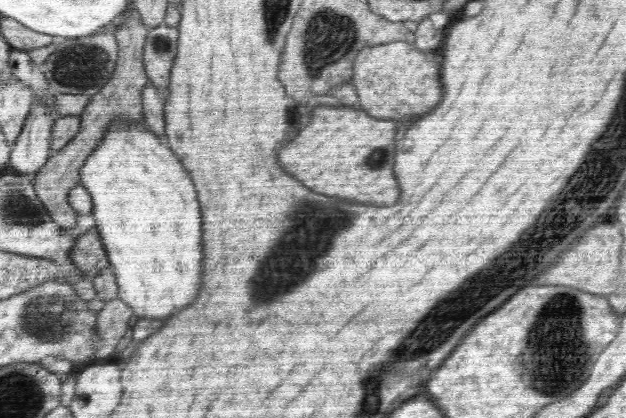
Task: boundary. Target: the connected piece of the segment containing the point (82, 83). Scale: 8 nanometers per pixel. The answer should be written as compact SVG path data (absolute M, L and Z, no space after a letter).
M112 32L94 33L78 40L61 38L57 50L42 65L48 83L48 92L94 96L110 79L117 64L119 47Z

